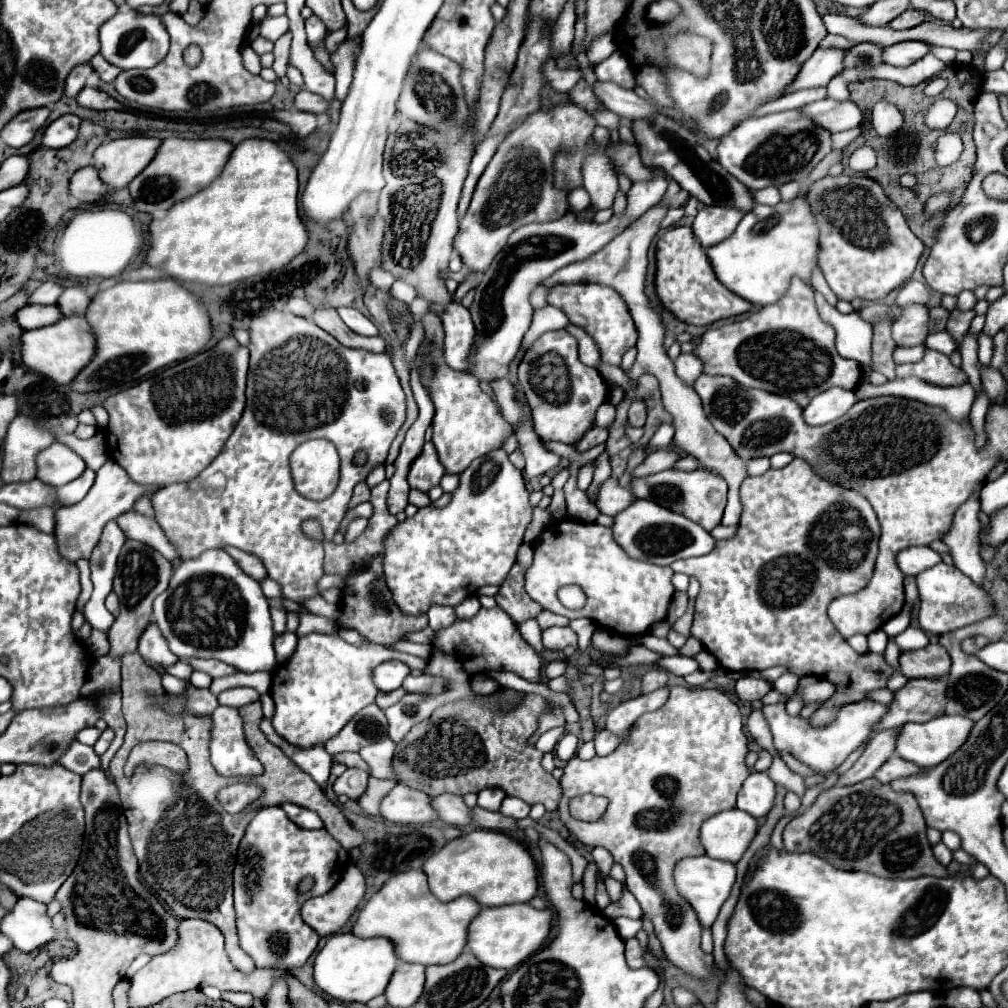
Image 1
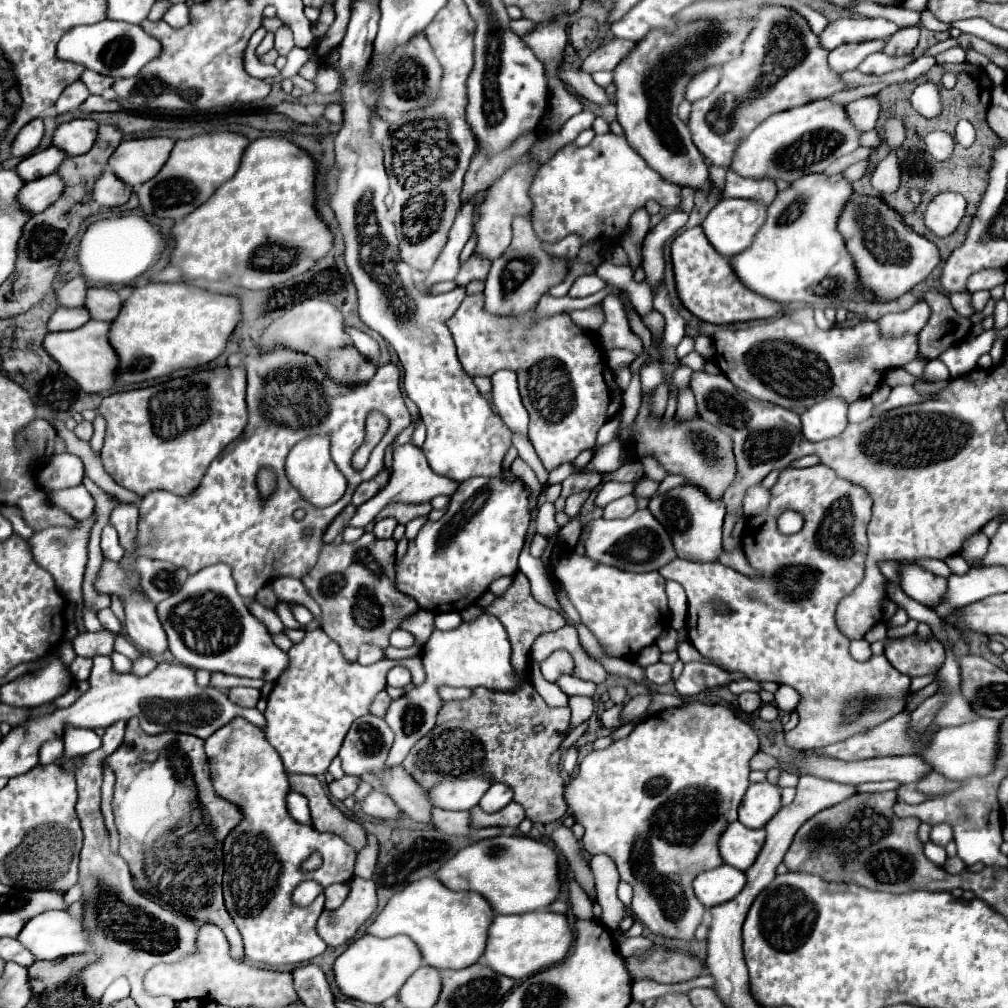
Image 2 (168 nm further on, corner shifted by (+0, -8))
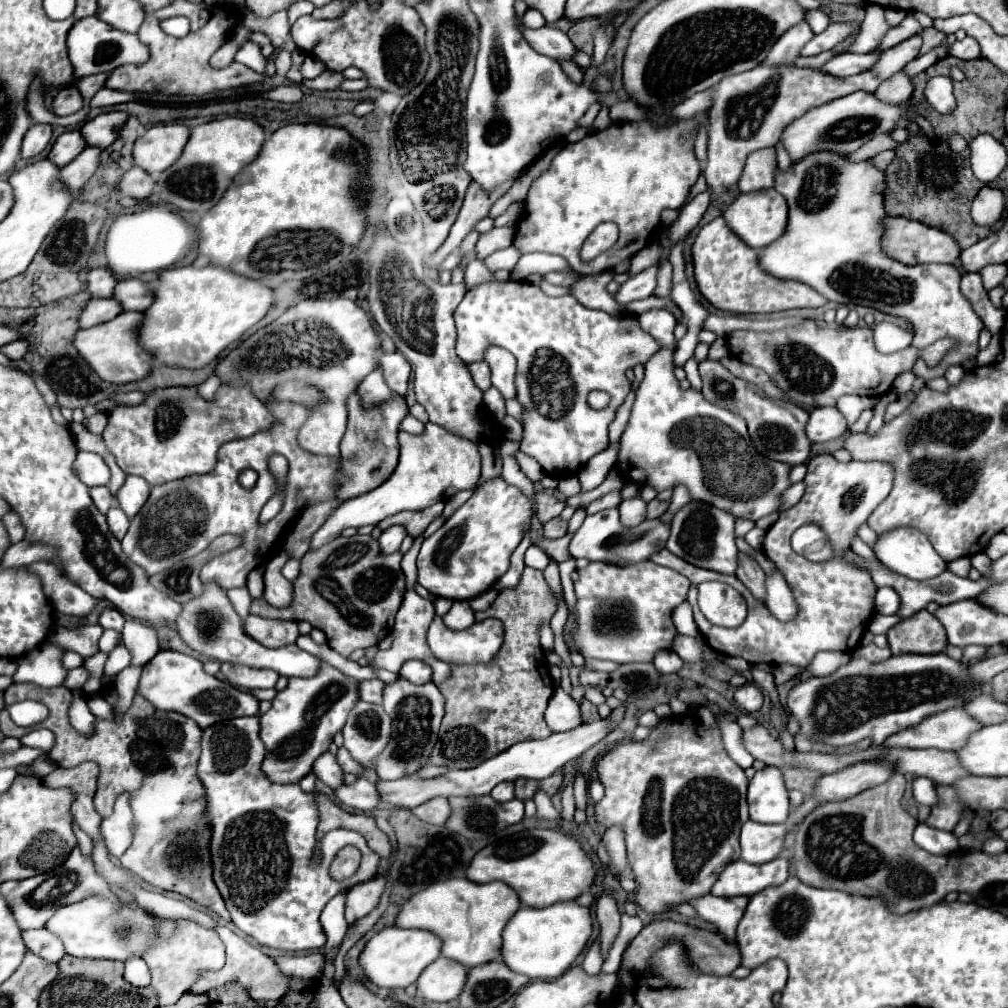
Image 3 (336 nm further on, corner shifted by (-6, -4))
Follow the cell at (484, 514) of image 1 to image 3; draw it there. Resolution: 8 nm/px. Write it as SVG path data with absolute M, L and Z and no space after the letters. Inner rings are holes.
M502 476L488 478L474 488L468 502L458 508L420 548L418 584L436 598L472 600L510 568L510 556L522 542L534 516L534 502Z

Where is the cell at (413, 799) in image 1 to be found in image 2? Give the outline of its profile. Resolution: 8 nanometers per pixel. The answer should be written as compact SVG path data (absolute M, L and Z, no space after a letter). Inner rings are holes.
M372 790L358 806L360 812L372 816L372 818L400 818L404 816L400 812L400 808L392 802L392 798L388 798L384 792L380 790Z

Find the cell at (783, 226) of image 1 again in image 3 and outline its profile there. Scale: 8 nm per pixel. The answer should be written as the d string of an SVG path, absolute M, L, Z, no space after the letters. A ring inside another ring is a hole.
M810 154L810 158L804 158L802 162L798 162L798 166L790 166L790 170L788 172L776 172L776 186L774 186L784 198L786 198L786 202L788 202L788 224L786 224L786 230L784 230L784 234L776 240L776 242L772 242L770 246L764 246L760 252L758 252L758 262L760 262L760 268L766 272L766 274L770 274L770 276L774 276L774 278L778 278L778 280L798 280L798 282L802 282L802 284L806 284L806 286L812 286L818 294L822 294L826 300L830 300L830 302L838 302L838 304L860 304L860 306L870 306L870 308L876 308L876 310L880 310L880 312L886 312L886 314L894 314L894 316L902 316L902 318L906 318L906 320L910 320L910 324L912 324L912 328L914 328L914 346L918 346L918 348L926 348L926 346L930 346L930 344L934 344L936 340L940 340L940 338L952 338L952 340L956 340L956 344L954 344L954 348L940 360L940 364L936 366L936 368L930 368L922 358L918 358L918 362L914 364L914 374L916 376L920 376L922 380L928 380L928 378L936 378L936 376L942 376L944 374L944 370L946 370L946 366L950 366L950 364L962 364L964 360L968 360L968 358L972 358L972 356L976 356L978 354L978 334L980 334L980 330L984 328L984 324L982 324L982 320L980 320L980 316L978 314L974 314L974 310L970 308L970 304L968 304L968 300L960 294L960 272L958 272L958 268L954 268L954 266L950 266L950 264L926 264L926 266L902 266L902 264L898 264L898 262L894 262L894 260L890 260L890 258L884 258L884 254L882 254L882 250L880 250L880 236L882 236L882 226L880 226L880 220L884 218L884 206L882 206L882 190L884 190L884 172L882 170L876 170L868 160L864 160L864 162L856 162L856 164L852 164L852 162L848 162L844 156L836 156L836 154Z

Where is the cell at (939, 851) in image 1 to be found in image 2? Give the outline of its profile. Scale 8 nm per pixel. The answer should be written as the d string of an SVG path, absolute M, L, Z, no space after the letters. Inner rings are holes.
M926 842L924 844L924 856L928 860L932 860L934 864L942 866L946 862L946 852L944 852L944 846L936 846L934 842Z

